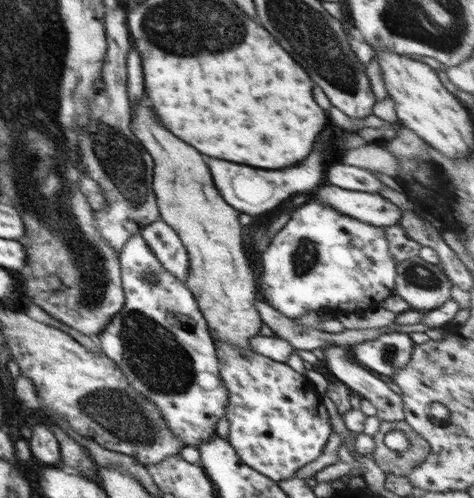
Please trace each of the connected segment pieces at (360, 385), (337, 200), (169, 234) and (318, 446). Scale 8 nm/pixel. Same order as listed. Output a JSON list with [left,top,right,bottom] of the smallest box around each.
[[323,344,405,420],[318,186,403,228],[140,219,190,283],[216,341,333,482]]

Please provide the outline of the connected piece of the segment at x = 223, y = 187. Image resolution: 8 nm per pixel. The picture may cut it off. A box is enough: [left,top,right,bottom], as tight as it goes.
[206,136,324,214]

